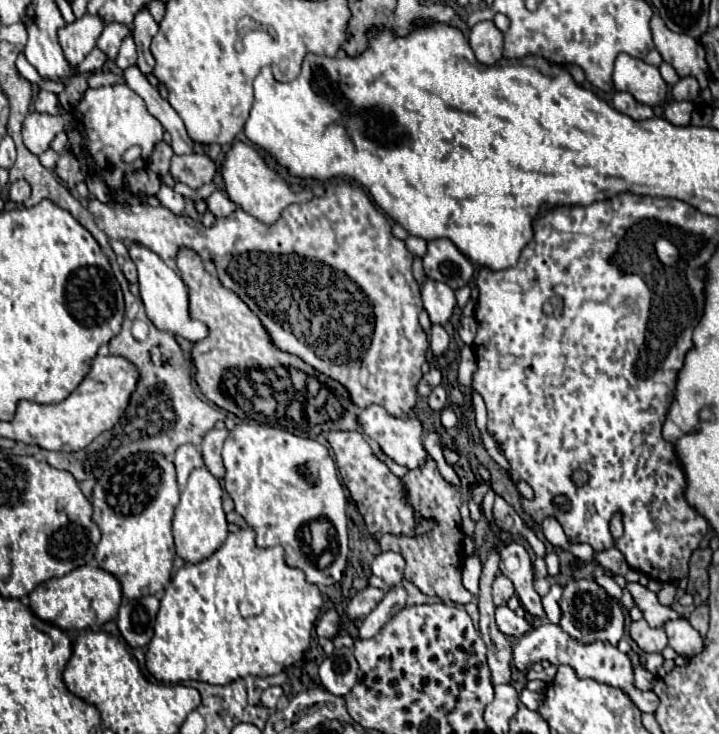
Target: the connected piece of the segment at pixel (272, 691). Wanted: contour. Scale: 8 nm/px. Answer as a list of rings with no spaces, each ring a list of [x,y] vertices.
[[[272,686],[262,692],[260,703],[267,708],[276,708],[278,699],[283,695],[280,686]]]

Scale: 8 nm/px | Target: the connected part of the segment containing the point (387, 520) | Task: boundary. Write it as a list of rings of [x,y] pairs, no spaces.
[[[331,431],[327,435],[327,441],[335,453],[335,463],[339,467],[339,473],[357,503],[361,515],[365,517],[369,533],[395,533],[395,535],[419,535],[427,533],[431,529],[431,521],[415,521],[411,505],[405,501],[405,491],[401,481],[387,469],[385,463],[381,463],[371,447],[365,443],[363,435],[357,431]]]

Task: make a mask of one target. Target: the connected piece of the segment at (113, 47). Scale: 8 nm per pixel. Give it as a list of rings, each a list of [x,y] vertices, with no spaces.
[[[107,23],[103,33],[101,33],[101,37],[99,37],[99,41],[97,41],[97,47],[101,51],[105,51],[107,57],[113,61],[117,51],[119,51],[119,47],[121,47],[121,43],[123,43],[123,39],[129,37],[129,35],[131,35],[131,29],[127,25]]]

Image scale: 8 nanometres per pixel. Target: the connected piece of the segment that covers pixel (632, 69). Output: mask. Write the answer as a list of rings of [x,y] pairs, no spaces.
[[[625,53],[615,61],[613,83],[617,91],[631,93],[639,103],[649,107],[657,107],[667,99],[667,83],[659,75],[659,69]]]

